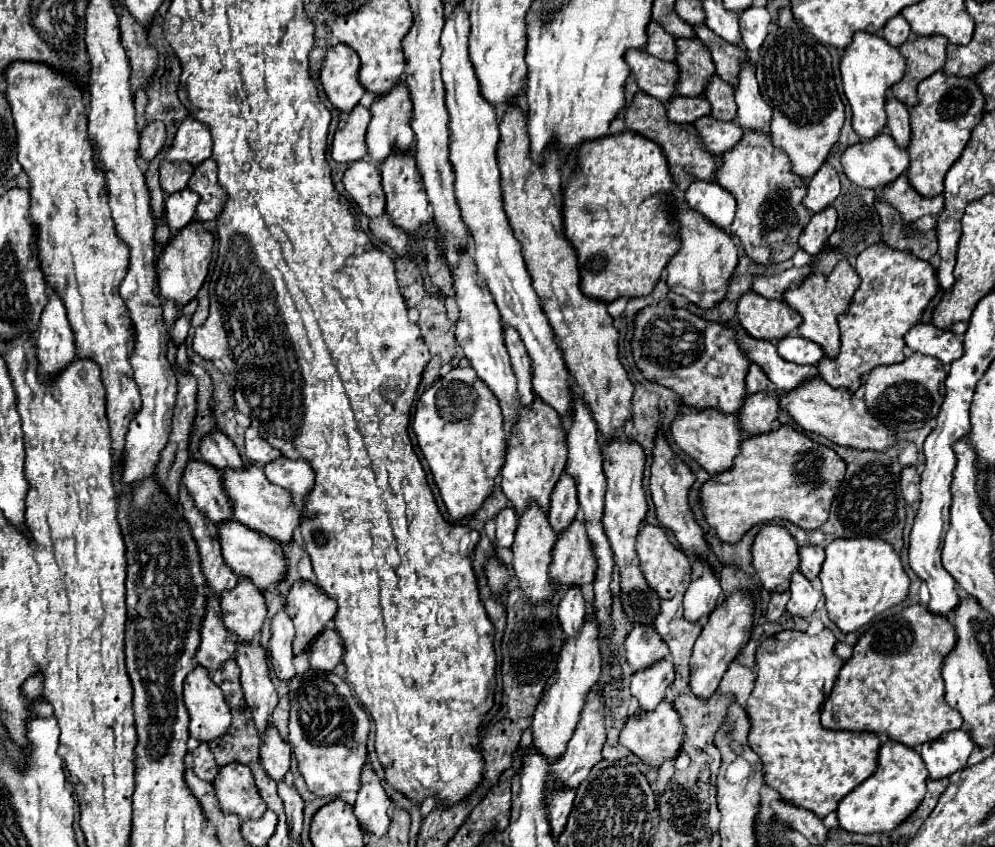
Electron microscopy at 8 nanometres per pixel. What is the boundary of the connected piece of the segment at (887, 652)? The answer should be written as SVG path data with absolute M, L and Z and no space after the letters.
M914 604L902 612L882 616L858 638L852 658L844 662L830 696L822 704L822 726L830 730L866 730L874 734L886 734L888 738L910 748L960 728L962 716L944 700L944 680L940 672L942 660L954 648L954 642L956 632L950 620L944 616L934 616L922 604Z

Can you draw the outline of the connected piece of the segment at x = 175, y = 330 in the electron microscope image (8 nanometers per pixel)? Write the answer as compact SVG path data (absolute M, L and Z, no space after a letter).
M180 316L180 318L176 320L176 324L172 326L170 340L172 340L176 346L184 344L184 340L186 340L186 336L188 336L188 328L190 328L190 316Z

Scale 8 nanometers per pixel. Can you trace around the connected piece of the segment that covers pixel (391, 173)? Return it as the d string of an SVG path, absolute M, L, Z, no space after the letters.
M408 152L408 156L388 156L388 160L384 160L380 172L382 172L382 186L384 186L384 192L386 192L386 214L406 234L414 234L420 224L430 220L428 198L426 198L426 192L424 192L422 176L416 168L414 154Z

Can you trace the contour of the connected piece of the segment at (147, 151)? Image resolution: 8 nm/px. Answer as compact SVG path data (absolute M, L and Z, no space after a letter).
M152 122L144 126L140 134L140 156L144 158L144 162L154 160L154 156L162 150L164 140L166 140L166 128L162 122Z

